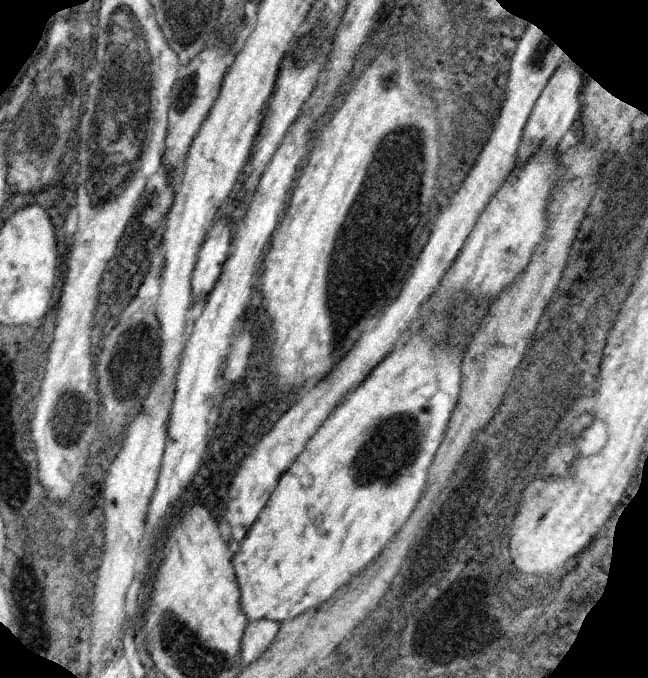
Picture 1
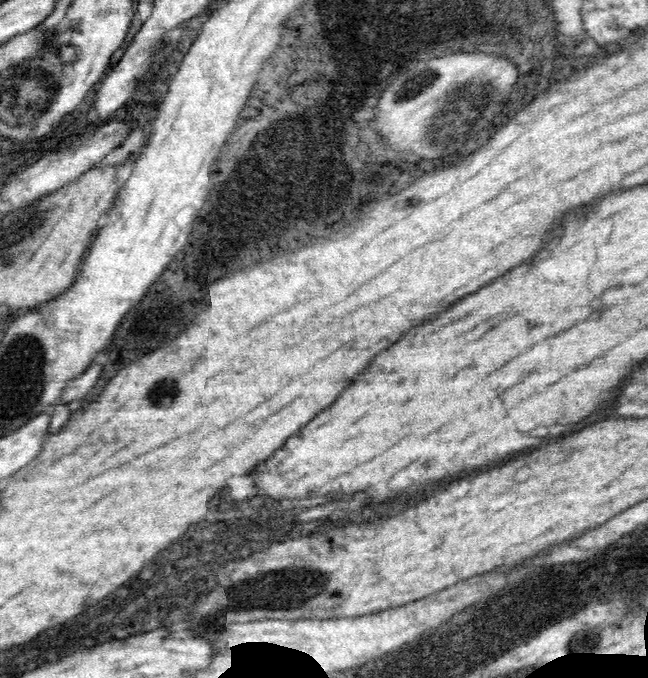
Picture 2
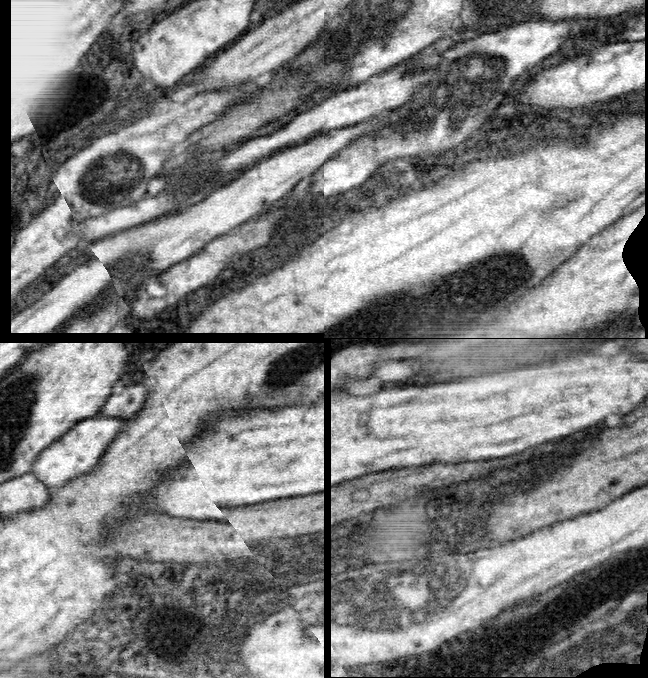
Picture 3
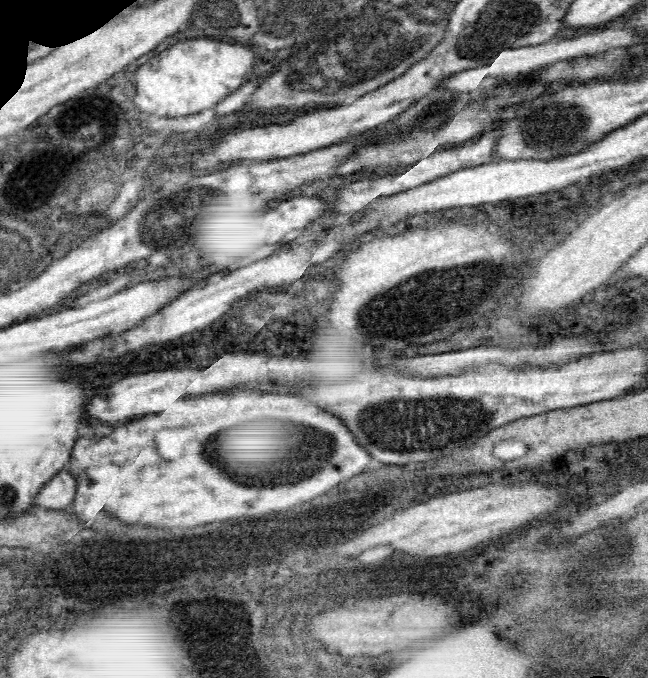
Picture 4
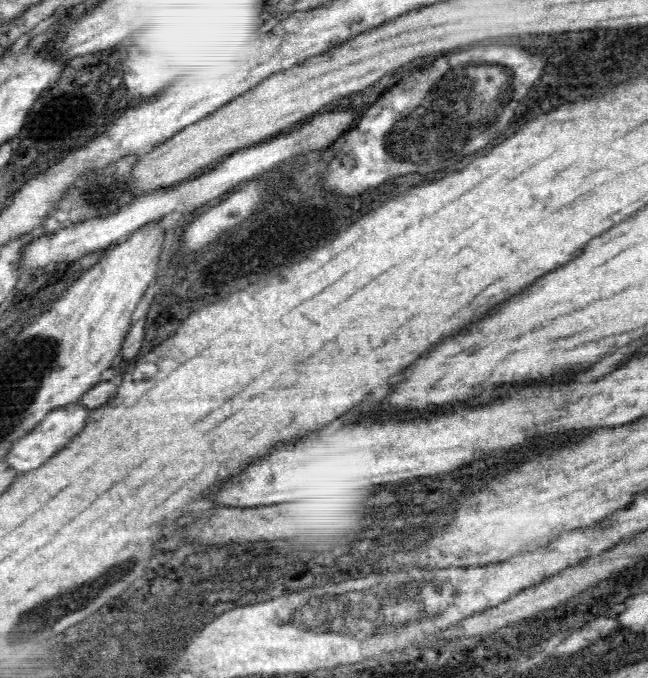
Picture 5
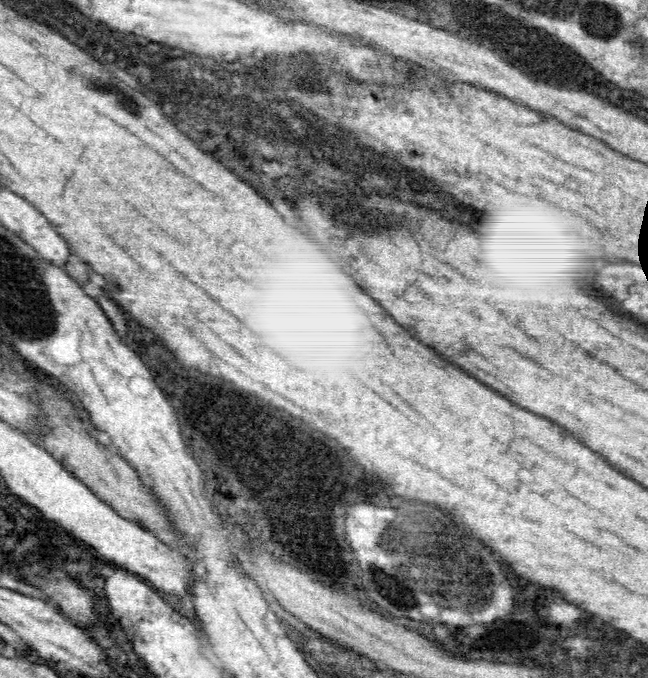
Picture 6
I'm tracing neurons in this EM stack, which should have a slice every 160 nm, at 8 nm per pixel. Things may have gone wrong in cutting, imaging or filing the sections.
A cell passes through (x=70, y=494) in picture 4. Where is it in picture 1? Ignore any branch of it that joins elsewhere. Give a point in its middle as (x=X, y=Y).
(x=259, y=635)

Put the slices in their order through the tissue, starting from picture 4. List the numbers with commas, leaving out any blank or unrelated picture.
4, 1, 3, 5, 6, 2

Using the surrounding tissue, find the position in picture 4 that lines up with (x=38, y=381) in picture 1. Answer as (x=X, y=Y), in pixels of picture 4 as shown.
(x=109, y=153)

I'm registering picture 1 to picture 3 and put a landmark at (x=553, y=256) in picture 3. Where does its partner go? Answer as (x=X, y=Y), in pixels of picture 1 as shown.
(x=421, y=103)

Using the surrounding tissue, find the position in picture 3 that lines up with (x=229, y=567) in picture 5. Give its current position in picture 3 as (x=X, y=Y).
(x=233, y=578)

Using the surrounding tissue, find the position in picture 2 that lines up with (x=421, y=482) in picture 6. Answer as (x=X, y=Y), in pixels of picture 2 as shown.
(x=431, y=189)

